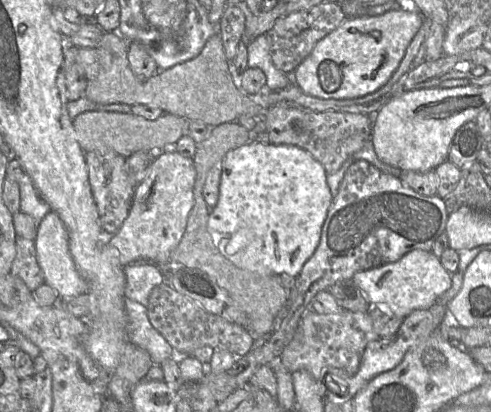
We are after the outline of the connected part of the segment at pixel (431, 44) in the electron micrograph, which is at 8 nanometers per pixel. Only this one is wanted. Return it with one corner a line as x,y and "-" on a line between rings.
423,18
423,23
420,29
418,30
416,35
410,42
409,46
407,47
405,55
402,58
398,68
390,77
389,83
398,82
403,75
408,74
411,70
415,69
425,60
434,61
441,58
442,56
447,56
443,54
443,41
445,38
445,33
446,33
446,27
428,18

